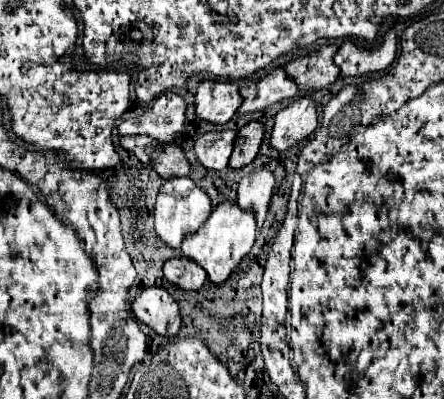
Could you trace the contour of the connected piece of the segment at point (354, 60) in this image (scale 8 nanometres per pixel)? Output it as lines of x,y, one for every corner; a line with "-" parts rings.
394,29
386,33
386,39
376,51
356,49
354,43
346,41
334,55
334,63
340,67
342,77
366,77
370,73
380,73
396,57
396,33

